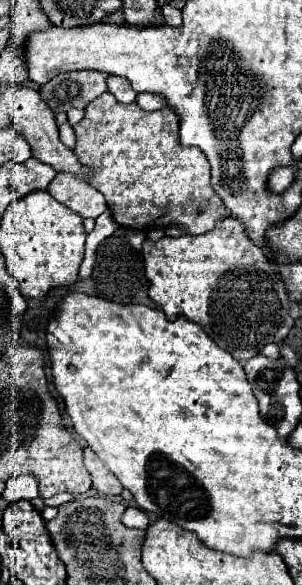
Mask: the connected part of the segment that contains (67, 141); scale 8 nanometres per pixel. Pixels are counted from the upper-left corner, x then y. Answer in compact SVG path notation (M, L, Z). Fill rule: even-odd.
M64 123L64 125L59 126L59 136L64 145L66 145L70 149L74 148L76 138L73 126L70 125L70 123Z

